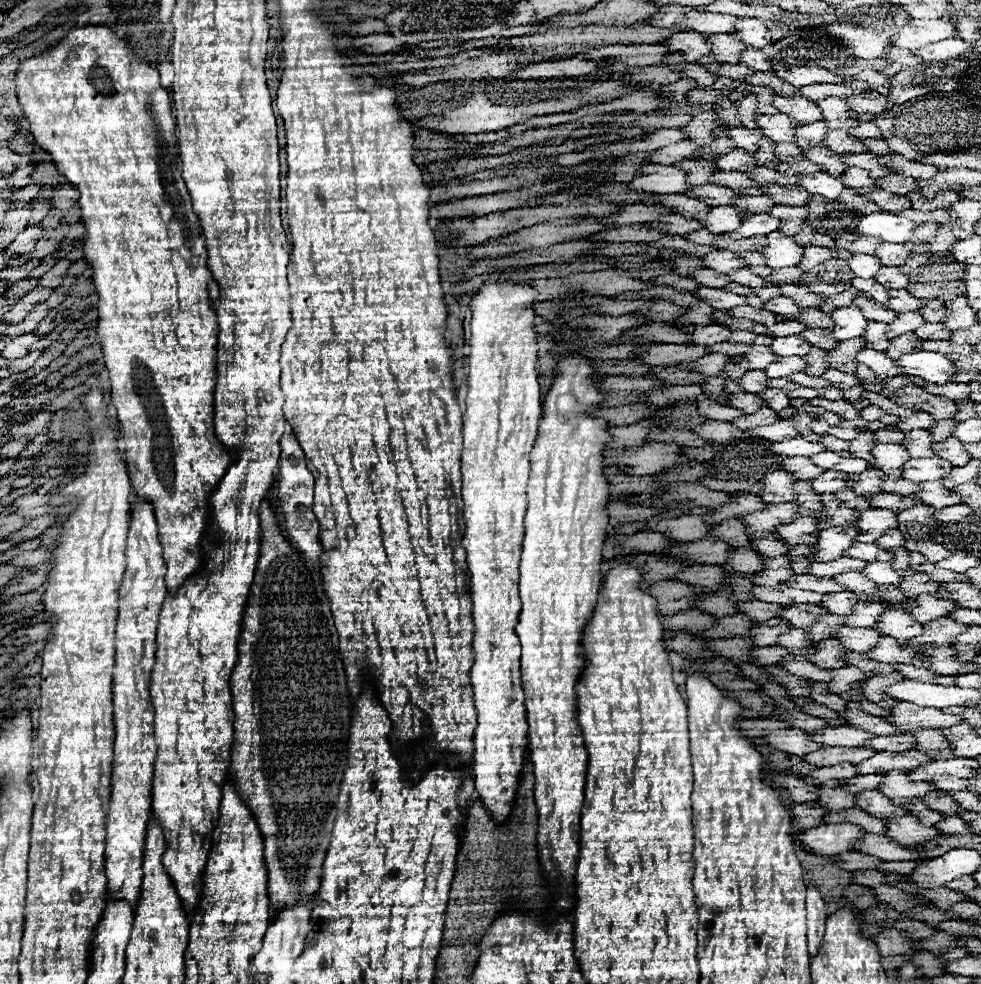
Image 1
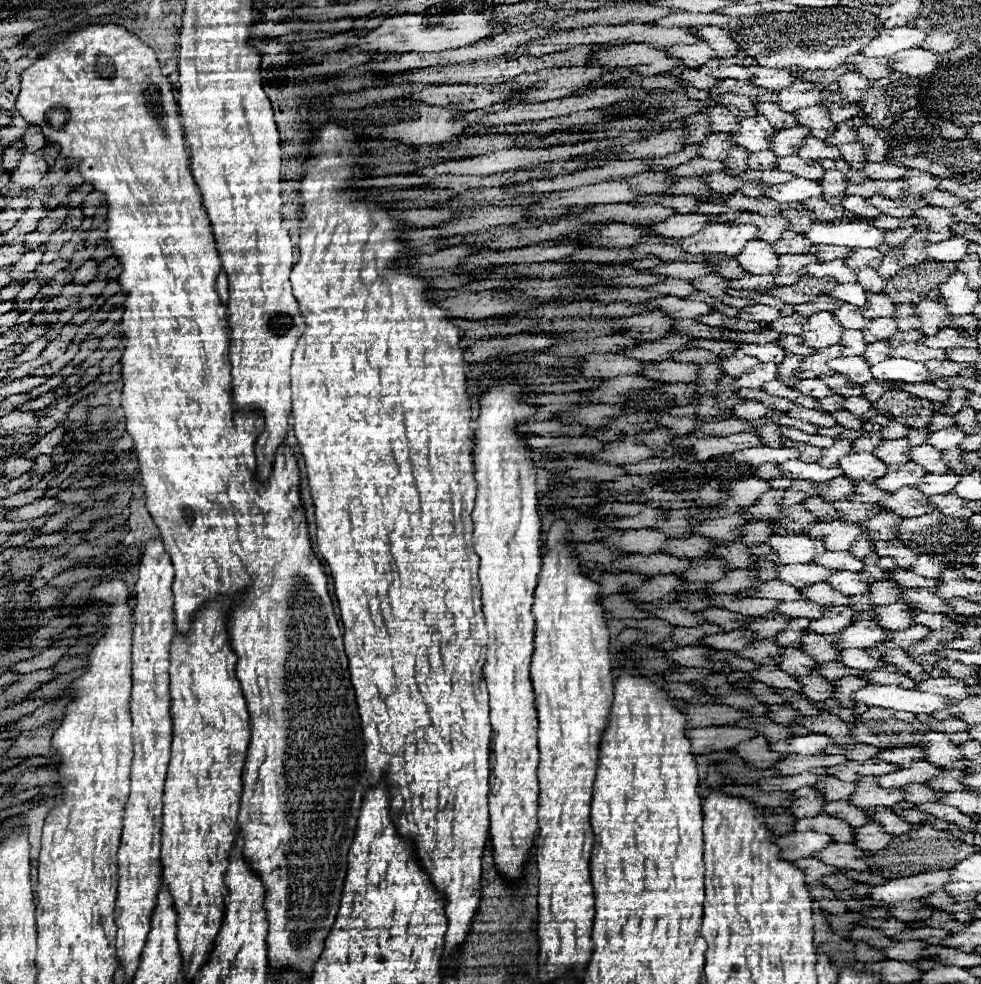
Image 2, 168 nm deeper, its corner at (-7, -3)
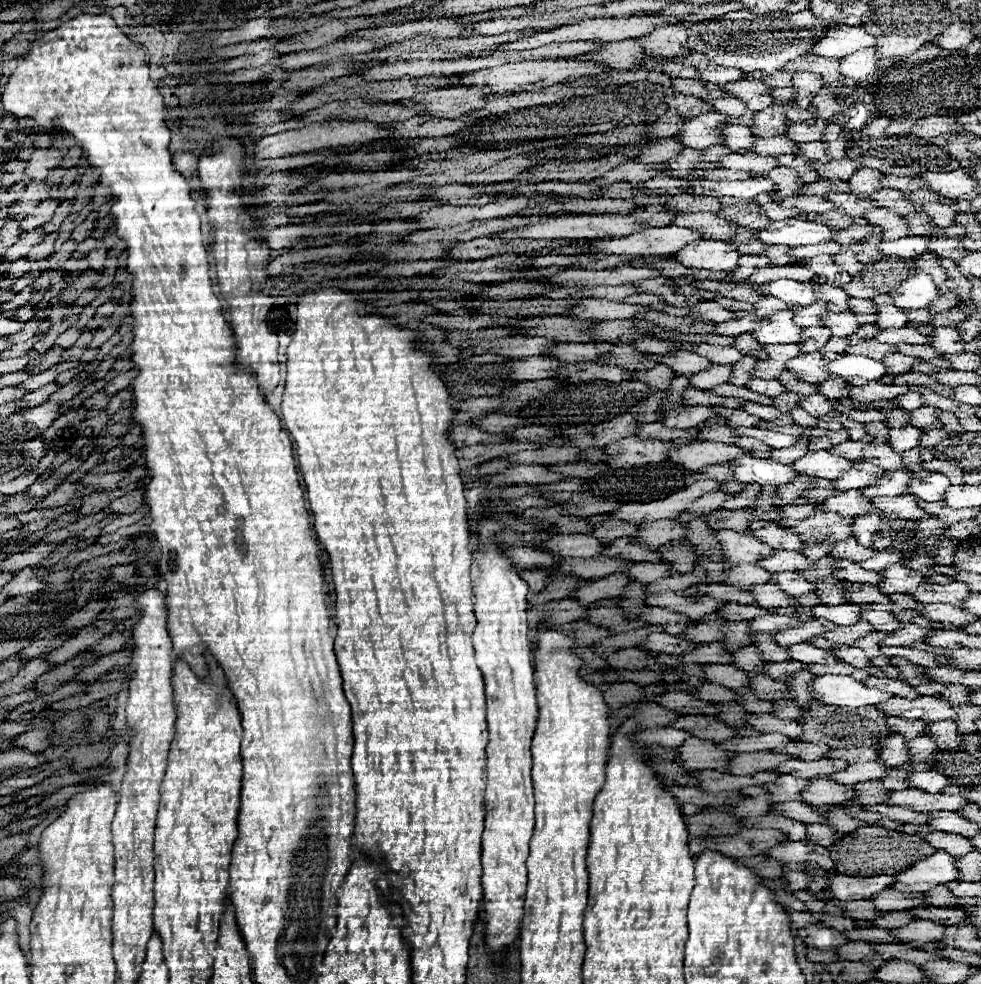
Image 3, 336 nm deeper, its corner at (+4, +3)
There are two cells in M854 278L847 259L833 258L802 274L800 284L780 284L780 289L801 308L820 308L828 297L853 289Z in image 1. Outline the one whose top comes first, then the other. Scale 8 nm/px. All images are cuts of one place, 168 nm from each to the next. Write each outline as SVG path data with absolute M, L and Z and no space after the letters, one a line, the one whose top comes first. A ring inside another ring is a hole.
M833 258L802 274L800 284L804 284L813 294L833 297L853 289L855 276L847 259Z
M780 284L782 296L790 297L801 308L820 308L827 300L820 294L813 294L804 284Z

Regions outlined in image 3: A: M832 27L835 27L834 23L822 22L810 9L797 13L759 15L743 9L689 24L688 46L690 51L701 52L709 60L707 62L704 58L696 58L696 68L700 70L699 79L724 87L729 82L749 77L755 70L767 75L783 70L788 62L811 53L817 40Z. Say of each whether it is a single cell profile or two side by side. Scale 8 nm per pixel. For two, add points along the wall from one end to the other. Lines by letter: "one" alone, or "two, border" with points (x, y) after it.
A: two, border (708, 62), (727, 67), (736, 67), (749, 74)

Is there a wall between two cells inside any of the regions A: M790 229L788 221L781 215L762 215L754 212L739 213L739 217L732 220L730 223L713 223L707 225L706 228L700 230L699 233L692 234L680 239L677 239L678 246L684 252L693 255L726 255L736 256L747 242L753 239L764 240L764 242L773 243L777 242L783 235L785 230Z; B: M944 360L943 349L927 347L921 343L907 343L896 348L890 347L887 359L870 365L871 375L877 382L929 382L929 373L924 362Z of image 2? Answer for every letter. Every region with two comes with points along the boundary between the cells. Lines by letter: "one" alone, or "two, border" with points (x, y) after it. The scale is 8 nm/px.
A: two, border (730, 224), (748, 223), (754, 225), (756, 227), (755, 238)
B: two, border (887, 357), (902, 357), (923, 362)

